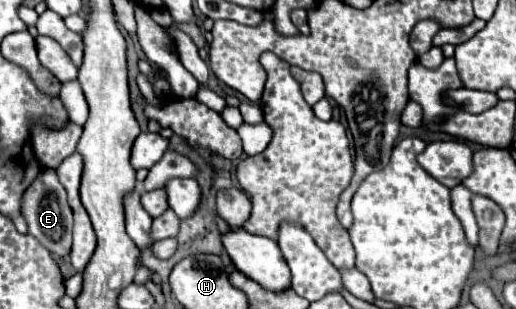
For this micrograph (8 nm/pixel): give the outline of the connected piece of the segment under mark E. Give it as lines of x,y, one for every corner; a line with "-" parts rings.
44,167
32,185
26,189
23,198
20,213
26,219
28,233
34,235
48,251
64,257
70,253
72,245
72,209
66,203
66,189
58,181
58,175
54,169

